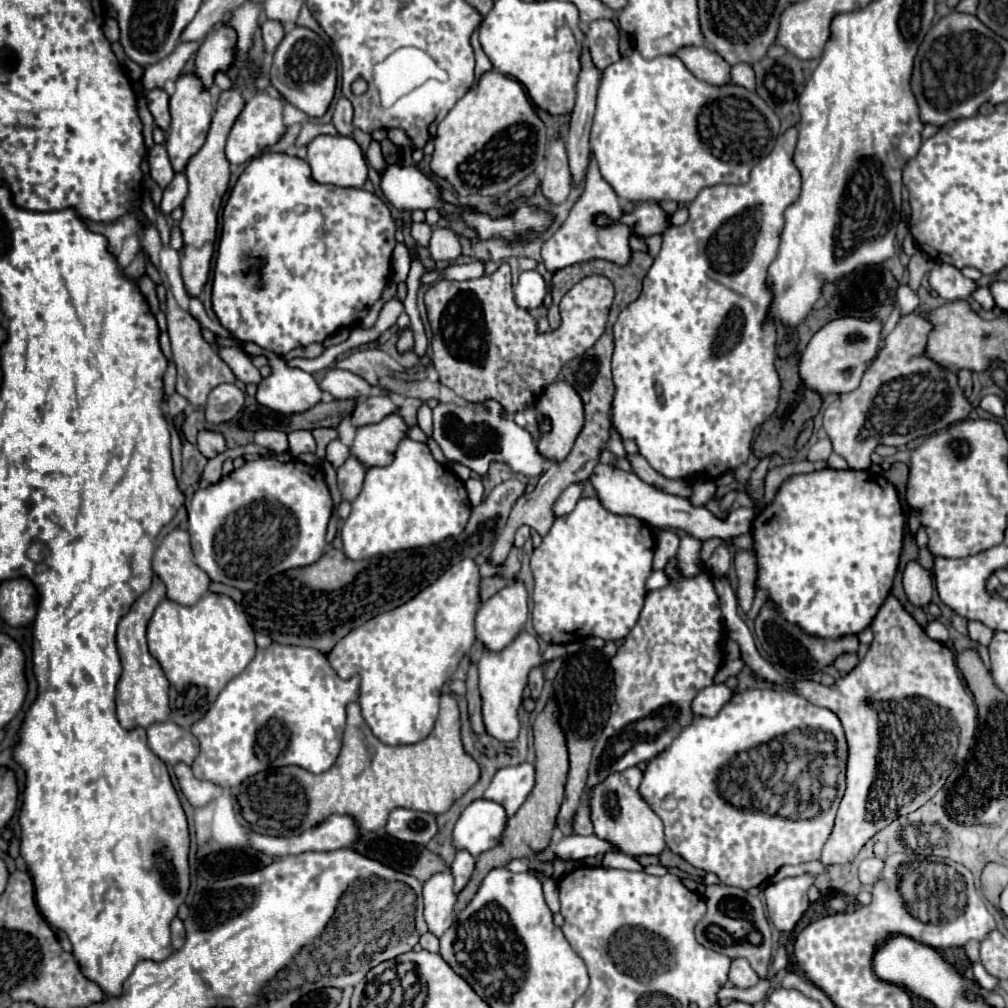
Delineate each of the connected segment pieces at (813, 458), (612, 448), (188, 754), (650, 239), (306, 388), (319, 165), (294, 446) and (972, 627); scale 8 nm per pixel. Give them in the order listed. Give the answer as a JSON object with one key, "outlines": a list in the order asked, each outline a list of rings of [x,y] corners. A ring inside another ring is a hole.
{"outlines":[[[[826,438],[826,440],[818,440],[810,452],[808,452],[808,460],[810,462],[818,462],[818,460],[828,460],[828,456],[832,454],[832,442]]],[[[615,430],[612,431],[610,439],[606,443],[604,450],[609,450],[610,452],[619,457],[626,458],[627,456],[627,452],[624,448],[623,441],[620,438],[620,435]]],[[[172,720],[152,724],[148,730],[148,746],[156,756],[160,756],[166,764],[192,764],[196,756],[200,754],[200,744],[198,738],[190,732],[184,730],[182,726],[176,726]]],[[[652,234],[652,236],[638,236],[638,238],[646,242],[646,246],[648,246],[648,252],[650,252],[650,256],[654,258],[654,256],[658,254],[658,250],[660,250],[662,236],[660,236],[660,234]]],[[[244,344],[244,350],[248,354],[266,354],[270,358],[270,368],[272,368],[272,374],[268,378],[264,378],[258,386],[258,392],[256,392],[256,400],[270,408],[270,410],[276,410],[278,414],[300,414],[300,412],[306,412],[310,410],[312,406],[316,406],[320,402],[320,396],[322,396],[322,390],[318,388],[316,380],[312,378],[312,374],[300,370],[300,368],[288,368],[284,360],[280,360],[276,354],[272,352],[264,352],[262,348],[254,346],[254,344]]],[[[318,136],[308,144],[306,160],[318,184],[360,188],[366,182],[368,166],[354,138]]],[[[294,430],[294,432],[290,432],[288,442],[290,442],[288,452],[294,458],[298,458],[304,452],[316,452],[316,442],[314,442],[310,430]]],[[[968,622],[968,636],[974,640],[974,642],[982,642],[982,646],[988,646],[994,632],[984,626],[982,622]]]]}

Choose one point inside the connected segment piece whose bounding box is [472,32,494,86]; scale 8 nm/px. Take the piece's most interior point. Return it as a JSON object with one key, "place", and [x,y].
{"place":[483,65]}

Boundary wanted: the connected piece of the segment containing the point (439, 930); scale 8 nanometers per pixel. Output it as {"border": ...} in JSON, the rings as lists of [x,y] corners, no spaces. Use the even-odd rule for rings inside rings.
{"border":[[[438,872],[424,882],[424,918],[428,930],[438,938],[454,922],[454,878],[450,872]]]}

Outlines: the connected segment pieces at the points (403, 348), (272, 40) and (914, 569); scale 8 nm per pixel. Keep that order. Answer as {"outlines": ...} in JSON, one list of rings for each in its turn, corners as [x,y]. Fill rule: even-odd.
{"outlines":[[[[406,328],[406,330],[402,330],[402,332],[398,334],[396,348],[398,348],[398,352],[400,352],[400,354],[410,352],[410,350],[414,348],[414,332],[412,332],[412,328]]],[[[266,20],[262,24],[262,42],[264,42],[264,52],[266,54],[274,54],[274,50],[282,42],[282,38],[284,38],[284,28],[282,28],[280,22]]],[[[910,560],[902,574],[902,584],[908,600],[914,606],[928,606],[932,600],[934,584],[932,584],[932,570],[918,564],[918,560]]]]}

